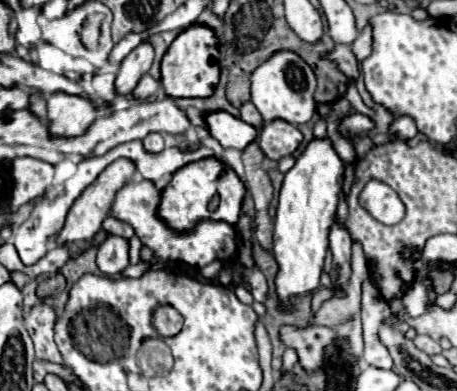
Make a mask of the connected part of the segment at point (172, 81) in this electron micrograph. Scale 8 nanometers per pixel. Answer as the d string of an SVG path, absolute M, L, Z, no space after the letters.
M189 24L169 46L161 62L161 84L173 98L207 98L219 82L219 38L205 24Z

